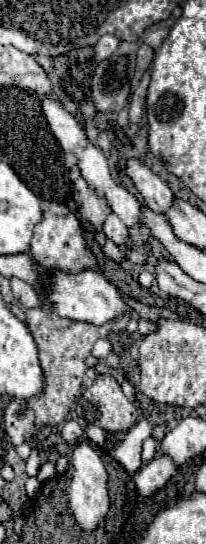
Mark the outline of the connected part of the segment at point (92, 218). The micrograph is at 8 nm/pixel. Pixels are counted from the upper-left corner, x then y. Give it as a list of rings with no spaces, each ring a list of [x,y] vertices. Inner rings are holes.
[[[83,178],[74,182],[73,199],[77,204],[77,214],[81,220],[85,220],[93,230],[101,230],[105,218],[109,216],[109,206],[105,200],[101,200]]]

